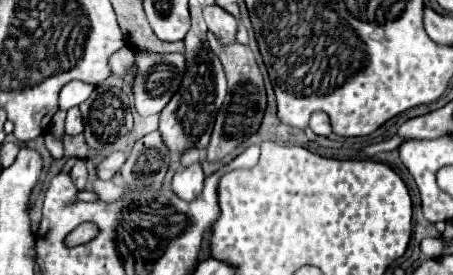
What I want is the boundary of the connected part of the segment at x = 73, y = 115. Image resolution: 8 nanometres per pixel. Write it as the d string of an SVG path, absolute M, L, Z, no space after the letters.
M71 108L67 112L67 122L65 122L65 134L75 136L75 134L83 134L83 118L81 112L77 108Z

